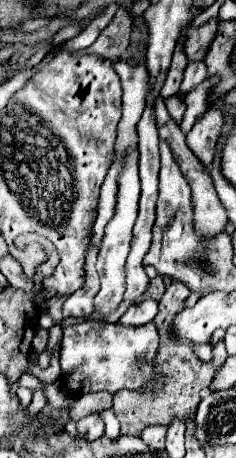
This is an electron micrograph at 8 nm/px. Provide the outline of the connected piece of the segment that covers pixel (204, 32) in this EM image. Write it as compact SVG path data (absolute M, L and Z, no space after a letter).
M209 20L207 24L203 24L201 28L189 26L189 36L185 42L185 54L189 62L197 62L203 60L207 54L207 48L211 44L211 40L215 38L215 28L217 28L217 20Z

